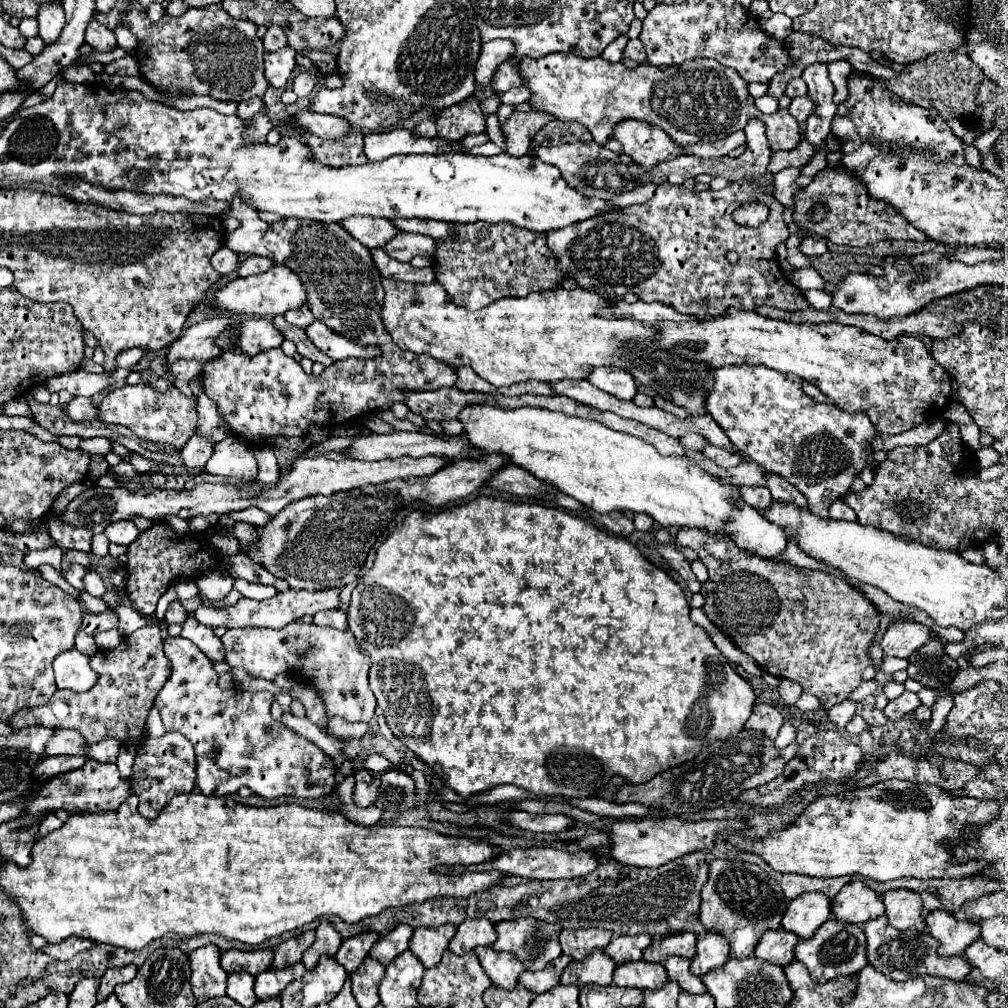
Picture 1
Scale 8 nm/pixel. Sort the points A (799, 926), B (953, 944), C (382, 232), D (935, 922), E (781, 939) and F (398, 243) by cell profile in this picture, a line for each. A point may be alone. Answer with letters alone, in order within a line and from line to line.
A
B D
C
E
F

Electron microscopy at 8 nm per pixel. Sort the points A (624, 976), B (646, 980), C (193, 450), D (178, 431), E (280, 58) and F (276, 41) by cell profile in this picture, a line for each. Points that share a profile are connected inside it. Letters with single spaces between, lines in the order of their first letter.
A B
C
D
E
F

